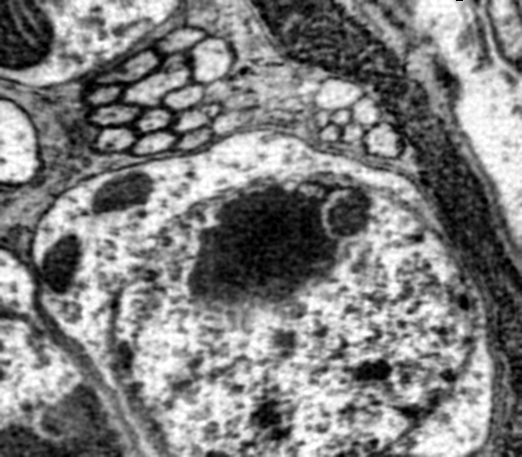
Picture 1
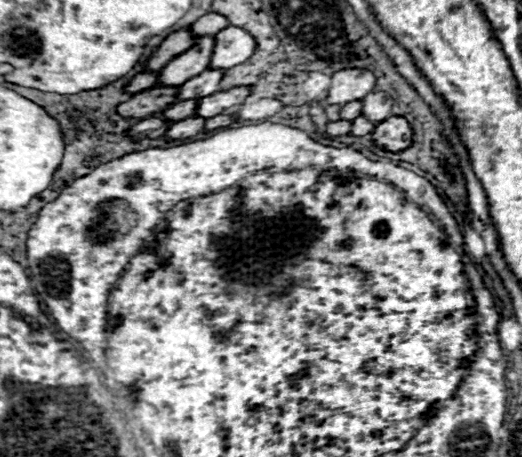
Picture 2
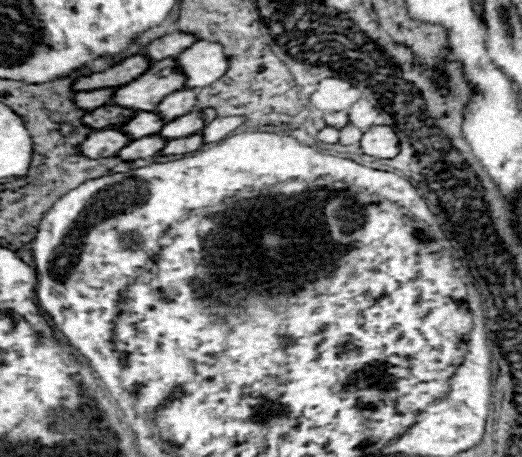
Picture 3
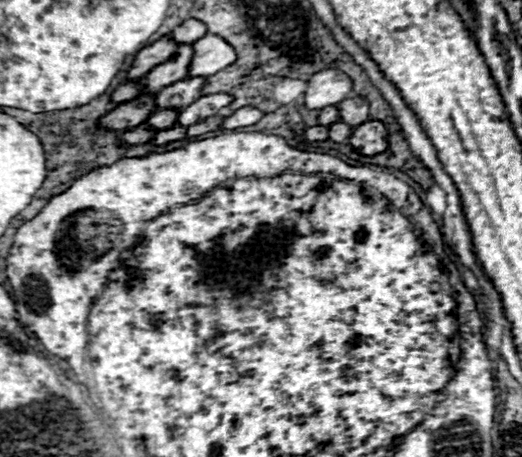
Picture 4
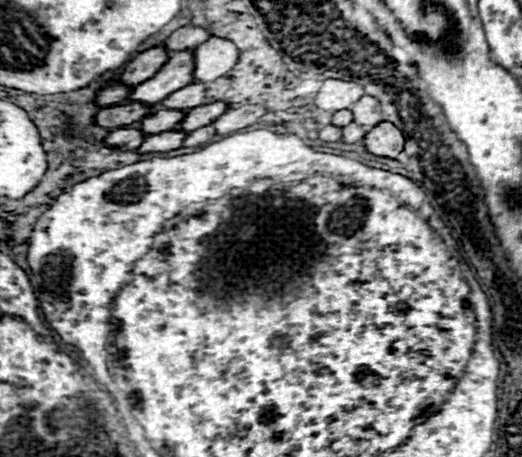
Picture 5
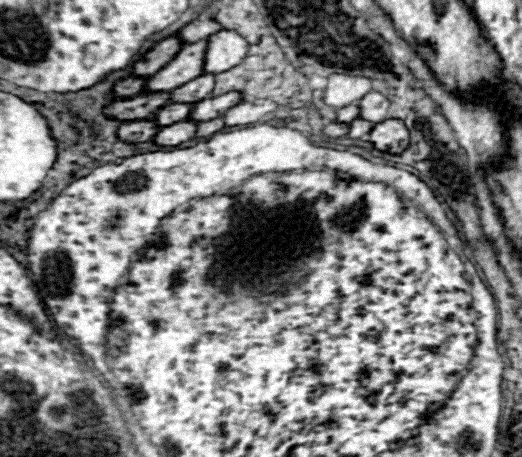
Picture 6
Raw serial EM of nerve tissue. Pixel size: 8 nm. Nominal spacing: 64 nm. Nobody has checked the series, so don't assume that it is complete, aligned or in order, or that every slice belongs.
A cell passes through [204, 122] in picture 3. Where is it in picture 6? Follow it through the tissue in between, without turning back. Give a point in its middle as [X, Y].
[206, 110]

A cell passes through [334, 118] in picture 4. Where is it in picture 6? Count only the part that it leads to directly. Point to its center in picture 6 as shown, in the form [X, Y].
[351, 113]

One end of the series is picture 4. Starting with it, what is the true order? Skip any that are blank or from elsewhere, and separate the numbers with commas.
4, 2, 6, 5, 1, 3

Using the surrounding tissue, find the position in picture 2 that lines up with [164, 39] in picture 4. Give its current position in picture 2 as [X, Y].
[193, 26]

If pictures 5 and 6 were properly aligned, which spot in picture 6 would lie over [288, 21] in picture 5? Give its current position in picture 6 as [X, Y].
[291, 18]

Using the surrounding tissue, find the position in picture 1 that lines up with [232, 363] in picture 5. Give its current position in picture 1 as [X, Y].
[233, 360]

